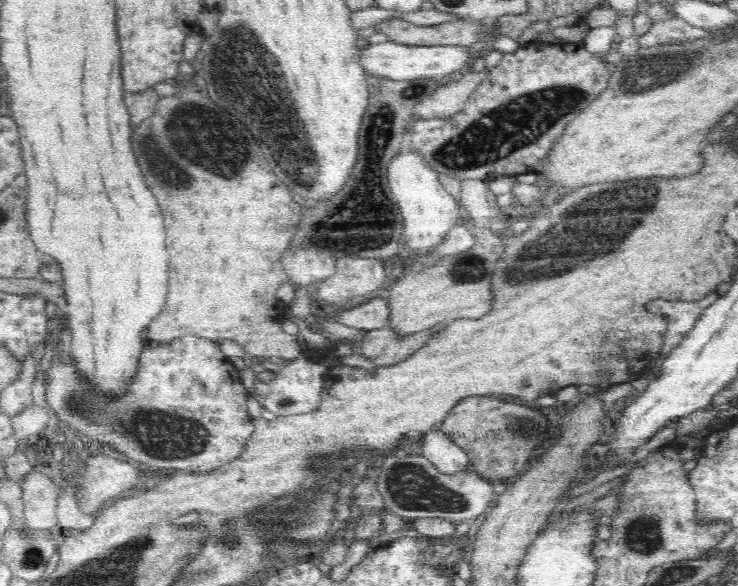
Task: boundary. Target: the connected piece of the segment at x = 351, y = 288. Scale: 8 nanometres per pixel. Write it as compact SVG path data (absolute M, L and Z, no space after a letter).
M340 257L336 258L337 271L334 276L330 276L325 280L316 284L317 295L328 302L329 306L352 306L352 298L362 296L362 294L370 294L376 292L378 288L386 288L382 282L386 280L386 272L390 272L386 268L386 262L378 262L378 259L360 259L353 257Z

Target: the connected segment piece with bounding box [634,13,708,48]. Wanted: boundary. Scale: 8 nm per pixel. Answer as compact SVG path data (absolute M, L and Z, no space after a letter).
M673 13L667 14L664 20L654 22L643 35L634 34L642 48L658 48L666 44L678 44L684 40L696 40L702 36L708 36L706 29L691 25Z

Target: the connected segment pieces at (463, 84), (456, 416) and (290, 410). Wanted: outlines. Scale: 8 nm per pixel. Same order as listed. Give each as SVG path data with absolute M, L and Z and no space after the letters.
M471 69L463 72L458 81L446 82L434 94L421 99L415 106L415 118L430 120L434 118L448 118L460 112L476 87L484 78L483 72Z
M470 396L462 399L450 412L445 416L445 419L439 423L436 428L440 429L440 431L444 432L444 435L448 435L456 445L460 446L460 448L464 449L469 456L470 467L477 474L481 474L483 479L488 480L489 482L499 482L501 481L510 481L510 477L516 476L518 474L522 474L528 470L530 464L528 463L528 458L532 454L533 450L542 444L543 440L548 438L548 434L546 434L546 430L548 430L548 420L546 420L546 416L542 416L540 414L540 409L538 408L538 412L536 410L532 410L532 408L526 408L526 406L518 406L518 404L508 403L505 400L500 399L500 396L496 398L496 396L490 396L490 398L486 398L486 396Z
M302 354L296 360L282 365L274 380L270 381L267 395L260 397L260 403L266 410L274 412L278 417L308 414L320 406L324 391L324 378L329 367L324 362L316 361Z

